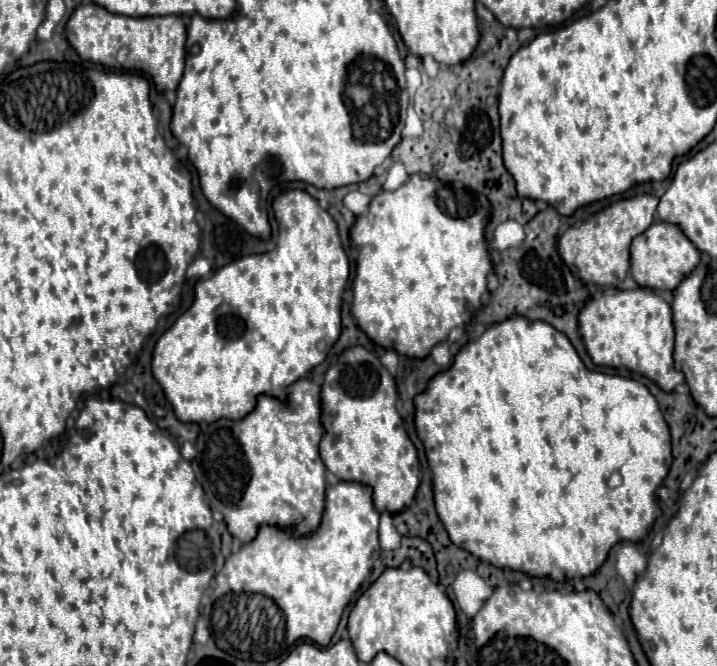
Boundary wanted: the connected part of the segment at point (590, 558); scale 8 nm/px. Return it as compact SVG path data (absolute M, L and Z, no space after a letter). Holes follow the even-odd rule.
M516 316L508 318L502 324L490 326L476 342L464 346L450 370L434 376L424 394L414 398L416 404L416 432L424 442L428 464L434 474L434 502L436 512L450 534L450 540L474 554L476 558L494 564L496 568L518 570L530 574L534 578L552 578L556 582L564 582L568 578L586 578L592 576L608 558L610 548L618 542L642 542L654 520L660 516L656 490L664 484L670 468L672 468L672 448L670 448L670 432L668 424L648 388L636 380L622 376L608 376L602 372L590 372L580 356L576 354L570 340L554 330L546 322L532 322L528 318ZM618 472L622 476L622 484L618 488L608 486L610 474Z

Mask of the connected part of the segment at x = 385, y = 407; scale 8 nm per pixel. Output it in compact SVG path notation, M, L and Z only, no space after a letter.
M362 346L350 348L324 376L322 422L326 434L320 456L326 468L342 480L368 484L374 490L378 512L400 512L408 508L420 486L420 462L402 418L396 410L396 382L382 362Z

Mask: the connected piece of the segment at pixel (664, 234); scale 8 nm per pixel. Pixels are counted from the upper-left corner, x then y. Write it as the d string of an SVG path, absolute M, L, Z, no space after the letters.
M658 222L652 224L644 234L640 234L630 248L632 256L632 278L640 288L650 288L650 290L676 290L676 284L700 264L700 252L698 248L680 232L678 226Z

